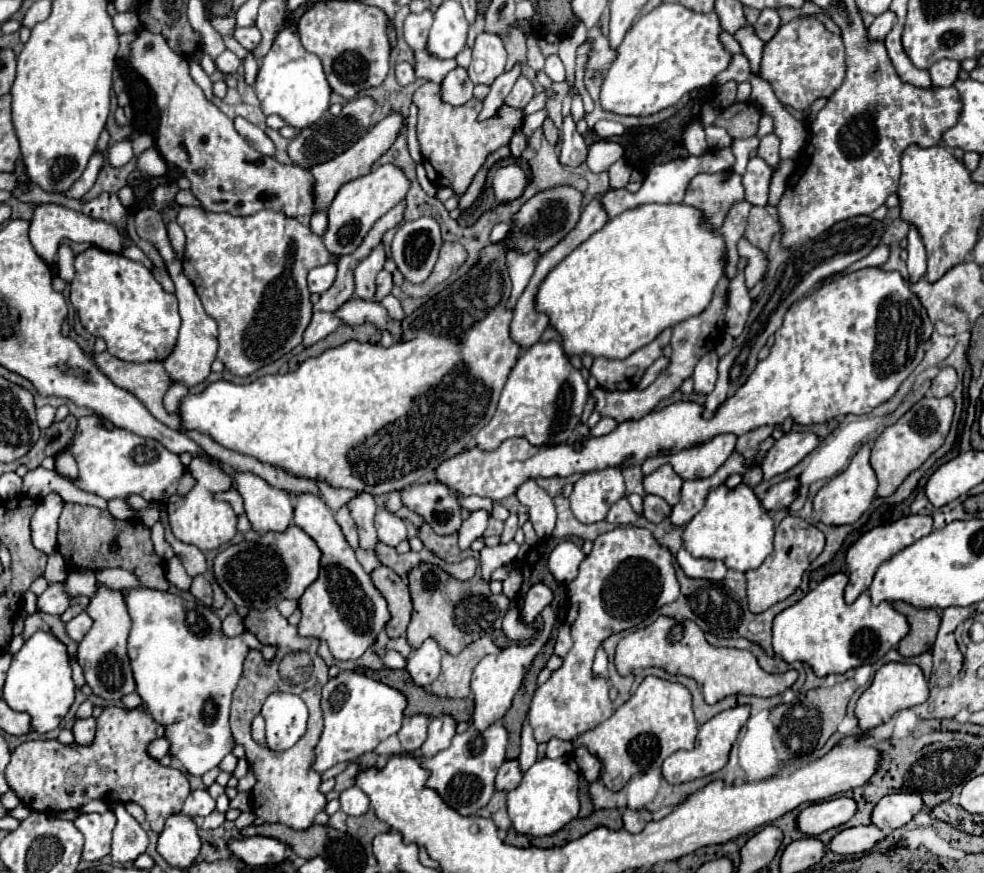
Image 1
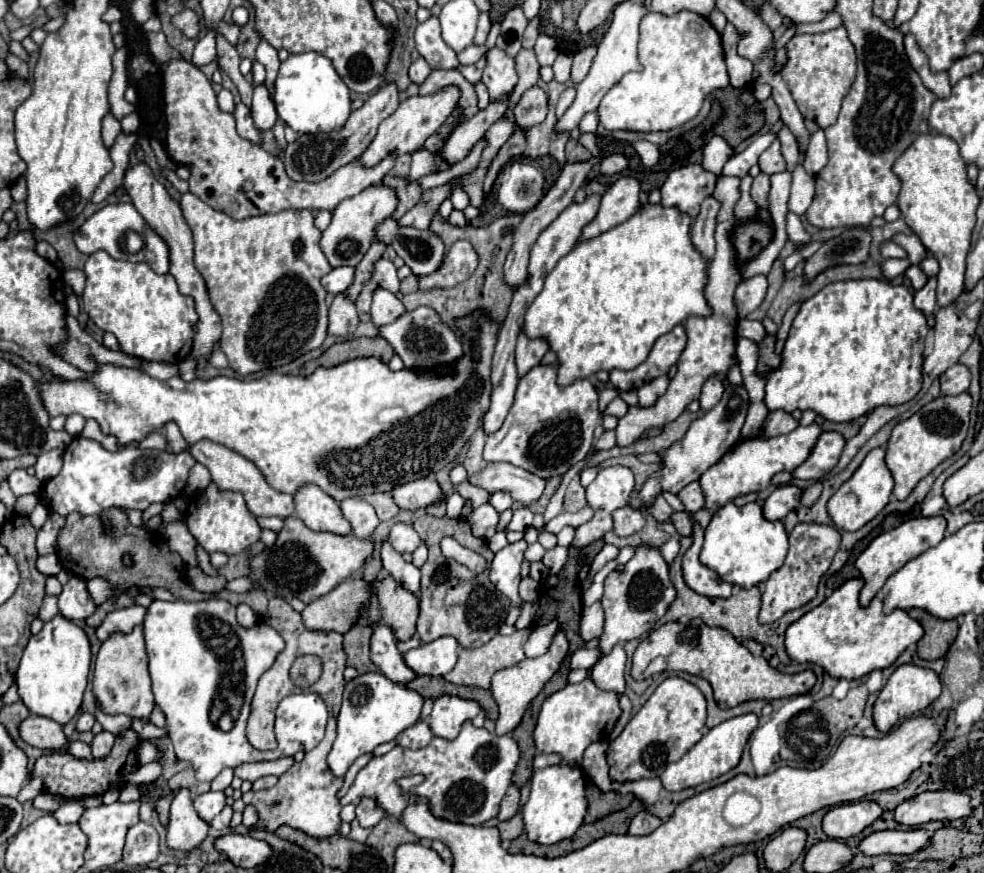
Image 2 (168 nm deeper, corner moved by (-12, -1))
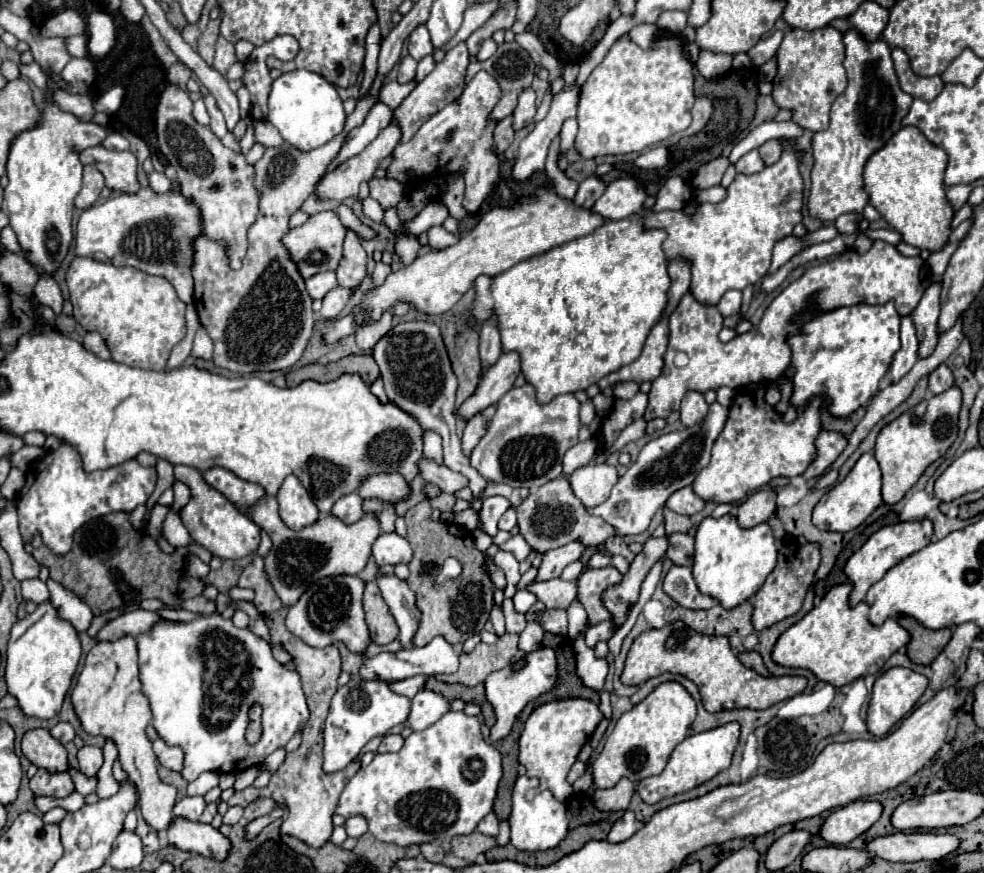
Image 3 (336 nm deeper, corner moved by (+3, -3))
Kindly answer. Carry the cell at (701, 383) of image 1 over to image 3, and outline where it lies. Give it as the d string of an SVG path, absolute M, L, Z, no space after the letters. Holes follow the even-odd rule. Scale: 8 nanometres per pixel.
M690 390L684 400L682 400L682 408L680 408L680 420L684 426L694 426L696 422L700 422L708 412L708 404L704 400L704 396L700 392Z

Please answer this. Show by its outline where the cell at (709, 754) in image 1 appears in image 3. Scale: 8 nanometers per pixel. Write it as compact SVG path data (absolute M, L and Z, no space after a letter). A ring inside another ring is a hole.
M728 722L724 726L718 726L718 728L688 736L684 742L680 742L674 748L674 752L670 754L668 764L666 764L662 774L644 778L640 782L638 794L642 796L642 800L646 804L656 804L662 798L670 798L674 794L692 790L694 786L700 786L702 782L714 778L718 772L722 772L722 770L726 770L730 766L732 754L734 754L736 746L738 746L738 736L740 736L740 724L738 722Z

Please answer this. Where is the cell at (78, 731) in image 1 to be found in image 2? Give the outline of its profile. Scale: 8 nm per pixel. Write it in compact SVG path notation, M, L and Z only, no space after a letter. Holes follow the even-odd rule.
M101 732L93 738L93 744L91 744L91 750L93 750L93 758L105 758L109 756L111 748L113 748L113 742L115 742L115 736L111 732Z

